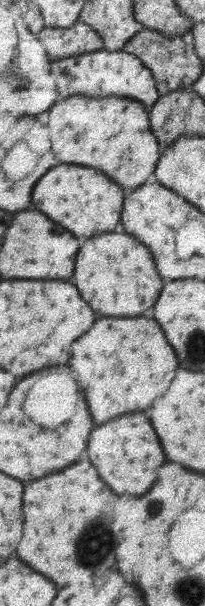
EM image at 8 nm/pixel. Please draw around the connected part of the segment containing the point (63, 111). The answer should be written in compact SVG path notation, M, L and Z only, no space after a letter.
M80 95L70 96L50 111L50 131L52 141L58 147L56 157L60 161L68 163L86 163L86 167L102 169L110 179L116 179L116 183L124 187L140 187L146 183L146 179L156 171L156 165L160 161L160 142L152 131L150 110L144 103L124 96L108 96L107 98L94 98Z

